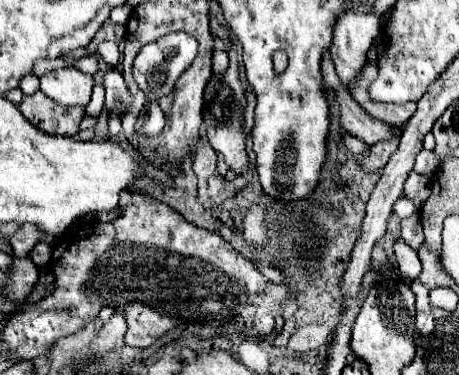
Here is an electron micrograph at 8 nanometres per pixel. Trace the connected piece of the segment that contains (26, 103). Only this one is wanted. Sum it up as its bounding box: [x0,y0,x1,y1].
[18,90,84,136]

